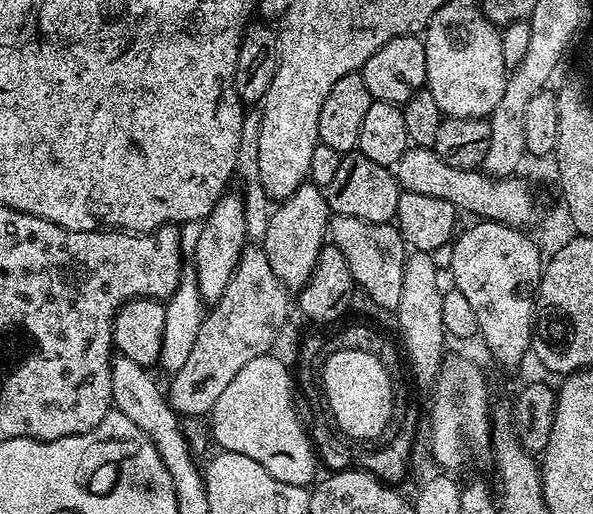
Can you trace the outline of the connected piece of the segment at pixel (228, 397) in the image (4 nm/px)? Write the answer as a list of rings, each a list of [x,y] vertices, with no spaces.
[[[273,353],[256,356],[256,360],[244,364],[244,368],[236,372],[232,384],[224,388],[220,400],[216,400],[210,409],[210,430],[222,450],[249,456],[260,464],[260,468],[264,468],[264,472],[276,476],[276,480],[284,484],[309,487],[315,481],[314,469],[319,469],[320,462],[307,427],[304,422],[302,426],[298,410],[294,407],[296,382],[291,367],[289,370],[274,357]]]

